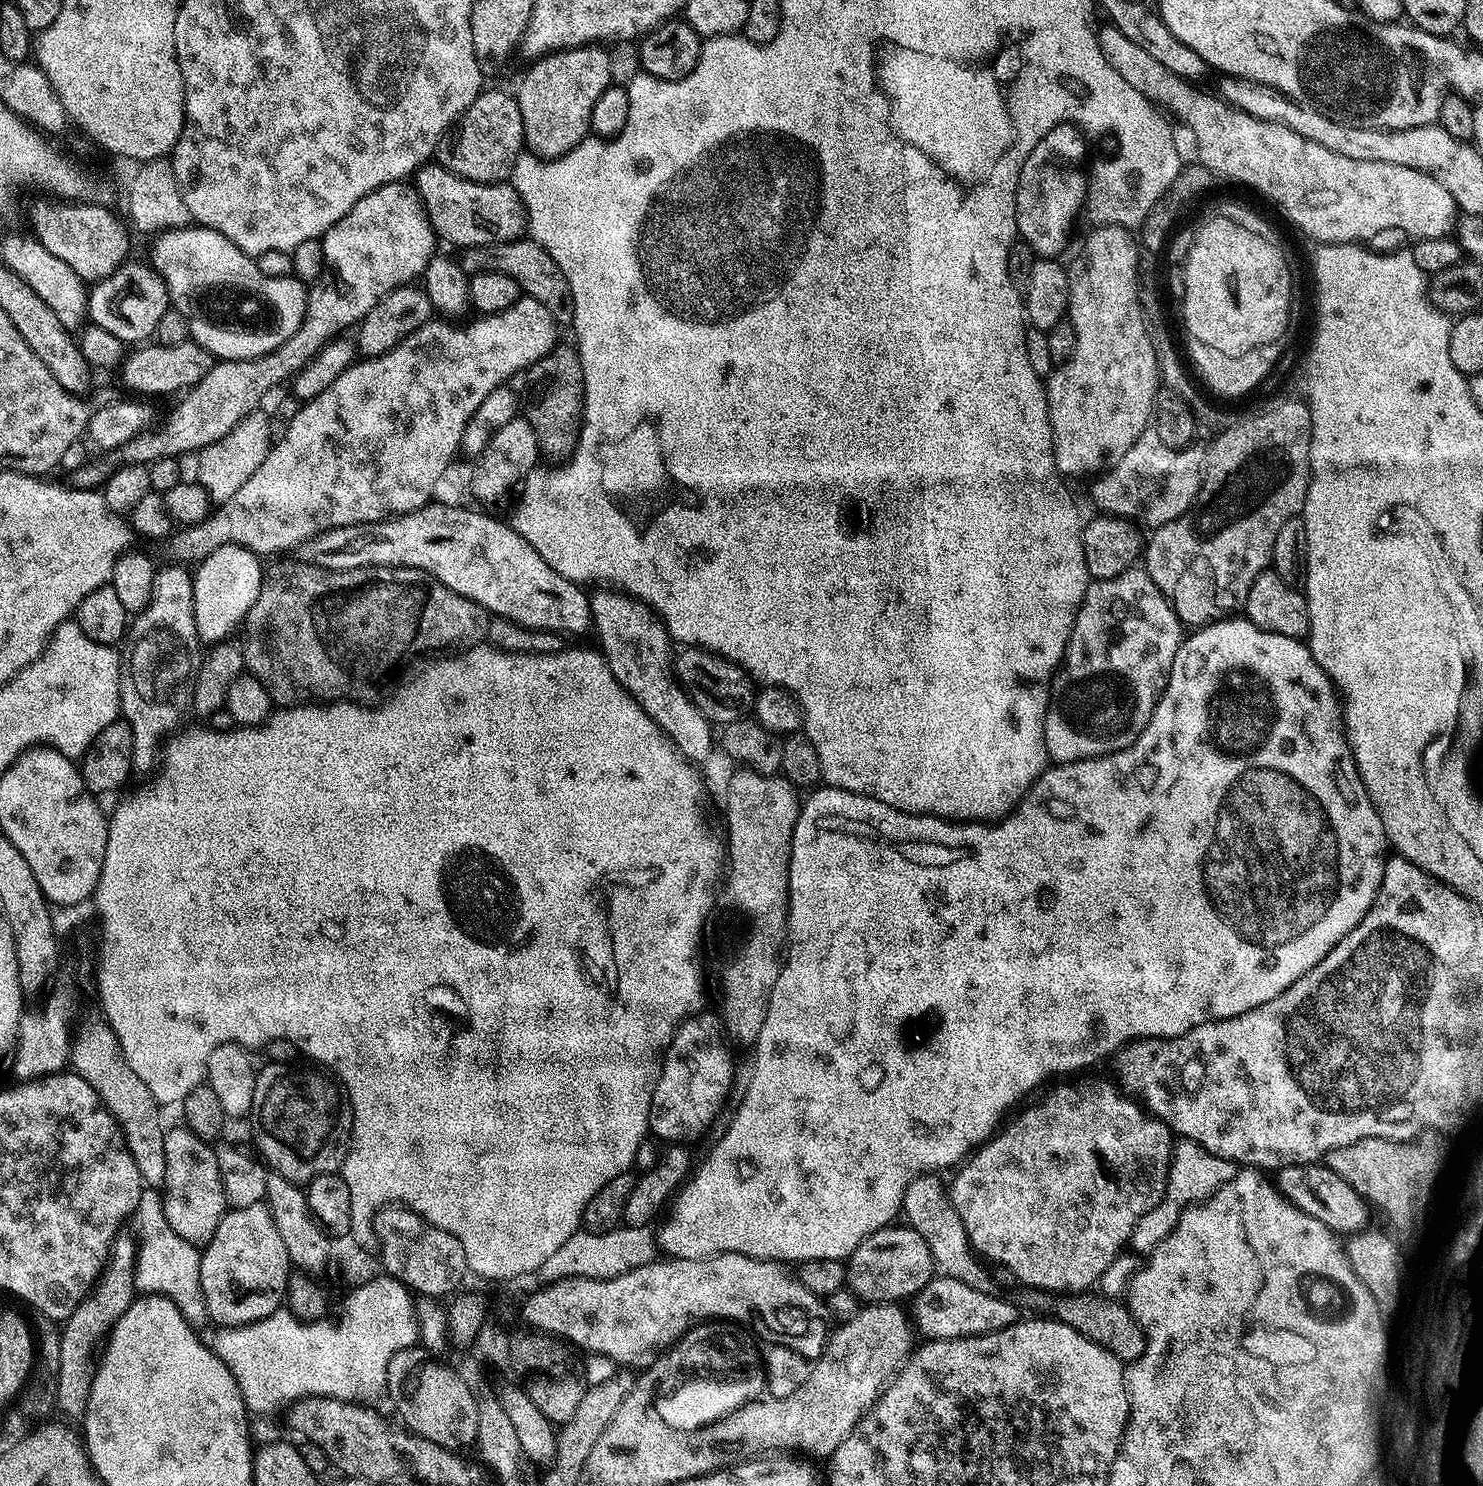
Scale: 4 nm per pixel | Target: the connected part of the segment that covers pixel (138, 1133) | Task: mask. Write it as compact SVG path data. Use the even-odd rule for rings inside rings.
M107 1026L86 1029L80 1040L77 1039L71 1047L70 1068L83 1080L90 1082L90 1086L94 1086L98 1098L118 1122L130 1150L130 1158L134 1158L134 1166L138 1166L141 1180L149 1188L163 1189L166 1182L166 1123L160 1117L162 1106L154 1094L150 1094L146 1082L142 1082L142 1078L130 1070L114 1030Z

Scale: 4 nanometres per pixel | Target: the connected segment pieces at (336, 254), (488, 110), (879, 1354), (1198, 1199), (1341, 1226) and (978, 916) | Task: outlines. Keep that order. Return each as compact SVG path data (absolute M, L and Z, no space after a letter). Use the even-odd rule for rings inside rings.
M397 182L387 184L381 188L375 188L366 198L354 202L354 210L346 214L322 237L324 245L324 269L322 274L308 288L308 305L302 326L282 342L272 352L262 354L253 360L221 360L213 363L210 374L202 378L195 386L187 389L179 397L176 409L168 418L162 432L152 432L141 434L124 444L121 448L115 449L114 456L120 464L143 464L145 466L154 463L158 458L175 456L184 458L187 452L195 453L201 448L210 446L218 442L230 432L242 420L257 411L261 407L260 403L267 398L268 392L275 390L279 384L287 385L310 358L322 350L324 344L329 344L337 336L347 333L348 327L359 325L374 306L390 290L401 288L404 284L413 283L417 278L423 277L424 271L430 258L437 251L438 237L433 232L426 210L420 201L420 195L416 193L415 187L408 182Z
M490 88L481 91L480 96L474 98L474 102L470 102L468 109L444 133L444 139L440 141L438 149L438 162L442 167L448 168L464 180L473 180L479 184L498 184L507 181L512 175L514 162L525 147L522 110L518 106L515 95L511 91L499 92L496 88Z
M872 1302L867 1306L861 1307L860 1312L849 1320L843 1321L839 1325L840 1329L833 1331L829 1335L828 1343L823 1349L824 1352L820 1356L820 1361L813 1363L808 1369L808 1377L806 1382L802 1382L802 1386L798 1386L800 1391L800 1404L804 1404L804 1424L800 1424L800 1432L796 1432L796 1448L810 1452L814 1456L824 1456L824 1458L831 1457L832 1451L839 1446L846 1438L846 1434L850 1434L850 1430L854 1430L854 1426L859 1420L864 1417L865 1412L875 1404L881 1392L884 1391L886 1385L891 1381L892 1377L896 1375L904 1366L904 1361L908 1359L910 1353L913 1351L914 1343L912 1344L912 1332L914 1336L914 1328L910 1323L910 1316L907 1311L904 1312L899 1303L896 1302Z
M1177 1139L1172 1149L1172 1165L1168 1171L1166 1190L1159 1202L1146 1214L1142 1214L1142 1218L1138 1218L1130 1248L1141 1254L1154 1251L1158 1242L1162 1242L1162 1238L1166 1238L1170 1230L1178 1226L1178 1218L1182 1218L1185 1210L1194 1204L1202 1203L1203 1200L1209 1200L1217 1190L1226 1186L1226 1182L1230 1182L1230 1178L1236 1176L1237 1171L1238 1166L1233 1160L1218 1158L1218 1154L1210 1154L1210 1150L1198 1146L1198 1142L1193 1140Z
M1313 1162L1311 1164L1291 1164L1275 1173L1274 1184L1281 1196L1295 1208L1310 1214L1310 1218L1318 1218L1336 1234L1350 1234L1365 1227L1368 1220L1369 1205L1338 1174L1334 1174L1327 1164Z
M1236 618L1217 620L1193 631L1191 633L1193 636L1189 640L1187 637L1181 643L1160 701L1152 712L1150 722L1146 722L1146 726L1133 744L1117 752L1107 752L1105 756L1092 756L1088 760L1075 760L1069 764L1045 767L1044 773L1039 780L1033 782L1023 800L1019 801L1007 816L995 822L957 822L942 816L921 814L915 810L895 808L878 798L863 796L845 788L820 786L807 793L808 800L806 796L801 803L800 813L792 831L792 861L788 867L786 955L780 966L778 982L774 982L774 990L770 990L762 1030L758 1030L758 1038L754 1042L756 1053L752 1056L752 1077L748 1080L748 1089L745 1090L744 1097L741 1098L740 1105L737 1106L736 1113L728 1124L728 1129L721 1134L720 1141L709 1150L708 1157L701 1164L699 1161L688 1179L680 1185L666 1215L659 1221L660 1229L655 1229L655 1243L665 1257L674 1260L701 1260L707 1256L718 1256L721 1252L733 1252L755 1260L777 1262L789 1262L788 1260L799 1262L810 1258L847 1261L852 1251L866 1238L870 1238L870 1234L889 1227L895 1221L892 1219L896 1215L897 1217L901 1215L903 1195L906 1194L910 1182L914 1182L919 1176L928 1173L940 1174L943 1173L943 1168L951 1169L959 1165L1001 1127L1005 1119L1004 1111L1012 1107L1015 1109L1021 1103L1019 1100L1027 1092L1034 1091L1043 1080L1048 1080L1051 1076L1064 1078L1069 1074L1091 1069L1088 1068L1091 1064L1106 1059L1111 1052L1112 1055L1119 1053L1124 1045L1131 1044L1133 1040L1145 1038L1169 1040L1194 1030L1194 1026L1205 1024L1208 1020L1234 1018L1238 1014L1246 1014L1246 1010L1254 1010L1254 1006L1262 1006L1262 1002L1278 998L1282 990L1286 990L1293 981L1302 978L1306 970L1318 966L1324 955L1345 934L1354 930L1354 926L1358 926L1360 919L1370 910L1380 888L1380 878L1384 872L1386 859L1384 853L1386 837L1378 810L1370 802L1360 781L1356 760L1352 756L1352 747L1346 743L1342 705L1331 680L1318 666L1318 662L1314 662L1312 652L1303 639L1267 632L1254 626L1247 618L1232 619Z

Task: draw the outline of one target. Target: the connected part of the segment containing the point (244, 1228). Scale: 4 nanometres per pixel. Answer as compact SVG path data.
M261 1202L246 1206L245 1209L233 1208L225 1212L222 1222L218 1222L218 1230L203 1245L200 1258L200 1281L209 1321L220 1328L240 1328L281 1311L288 1294L289 1275L290 1261L286 1245L278 1234L278 1226L274 1226L274 1218L267 1203Z

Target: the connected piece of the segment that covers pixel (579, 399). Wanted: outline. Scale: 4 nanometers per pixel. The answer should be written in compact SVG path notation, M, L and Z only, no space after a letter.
M557 343L526 369L527 376L528 393L522 396L522 412L534 426L541 449L545 453L569 453L576 445L584 409L584 375L580 353L571 343Z

